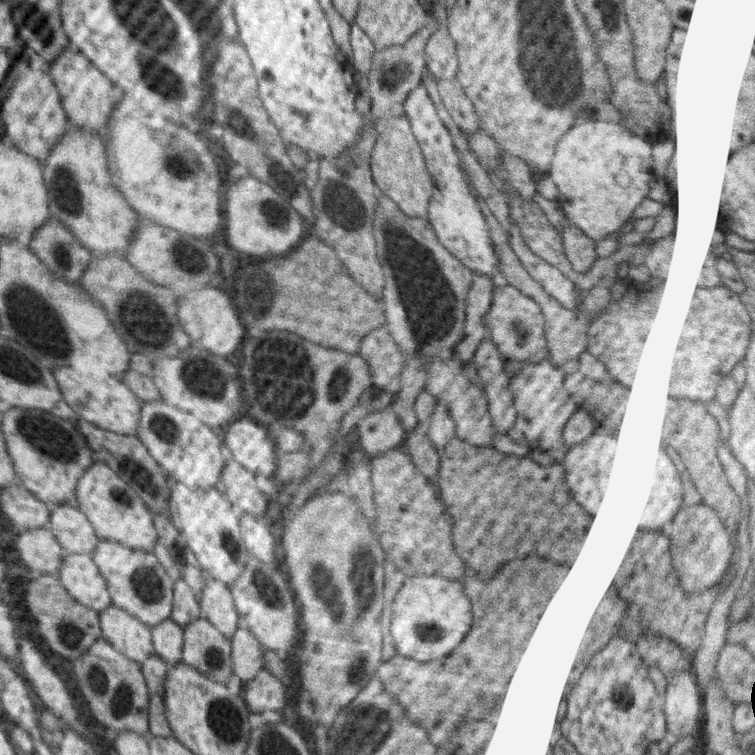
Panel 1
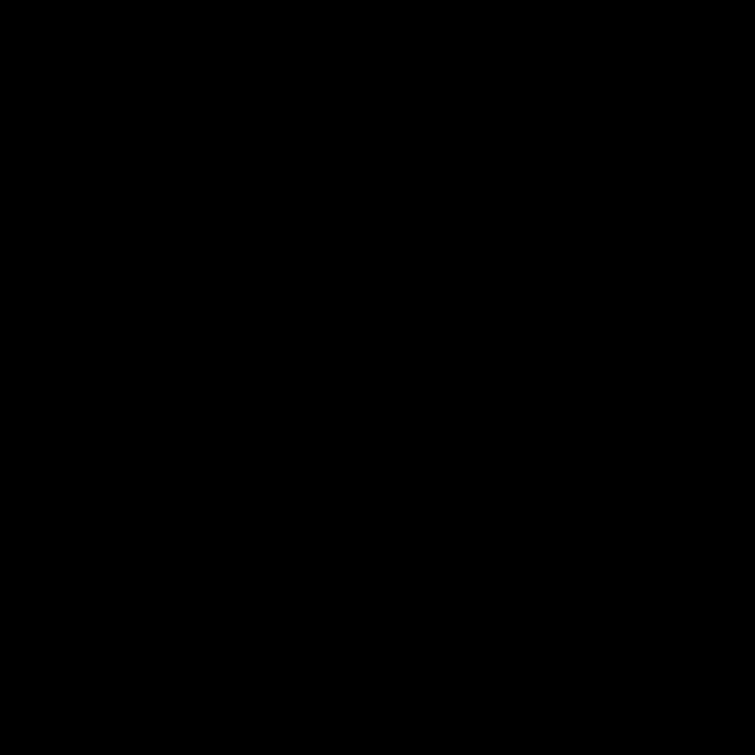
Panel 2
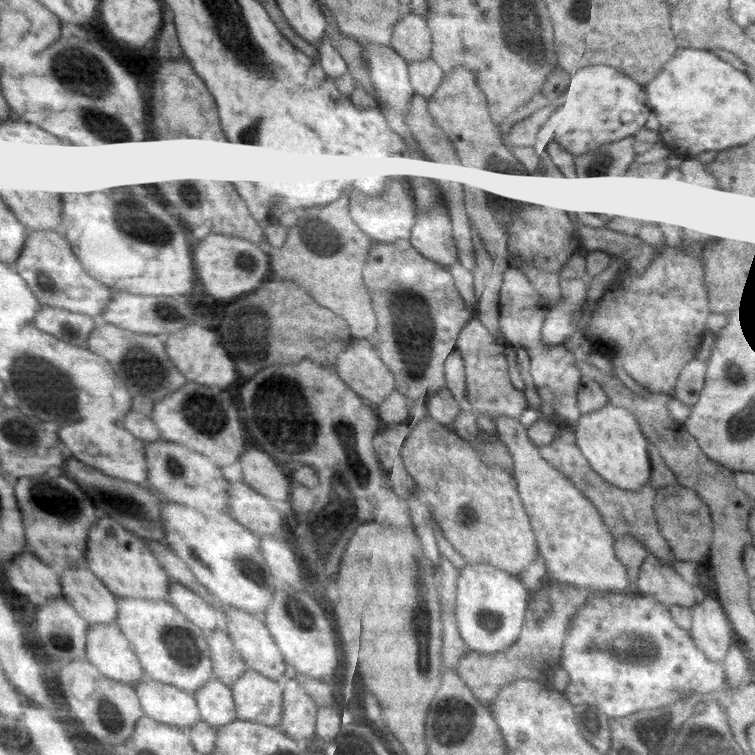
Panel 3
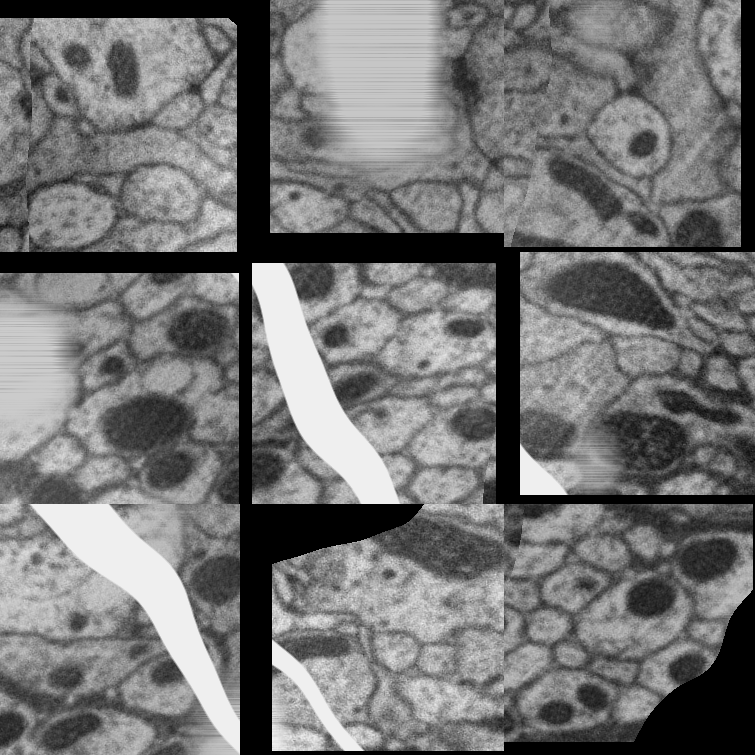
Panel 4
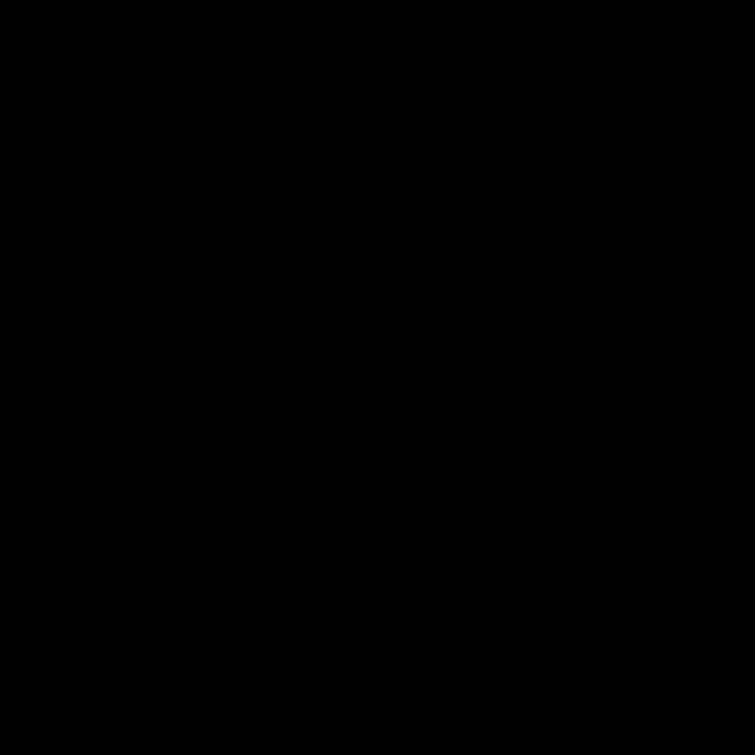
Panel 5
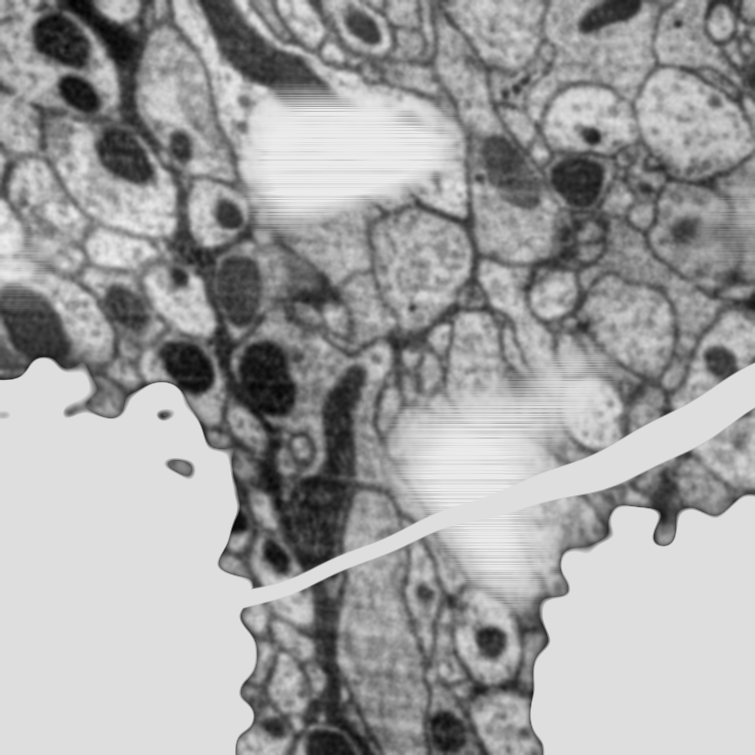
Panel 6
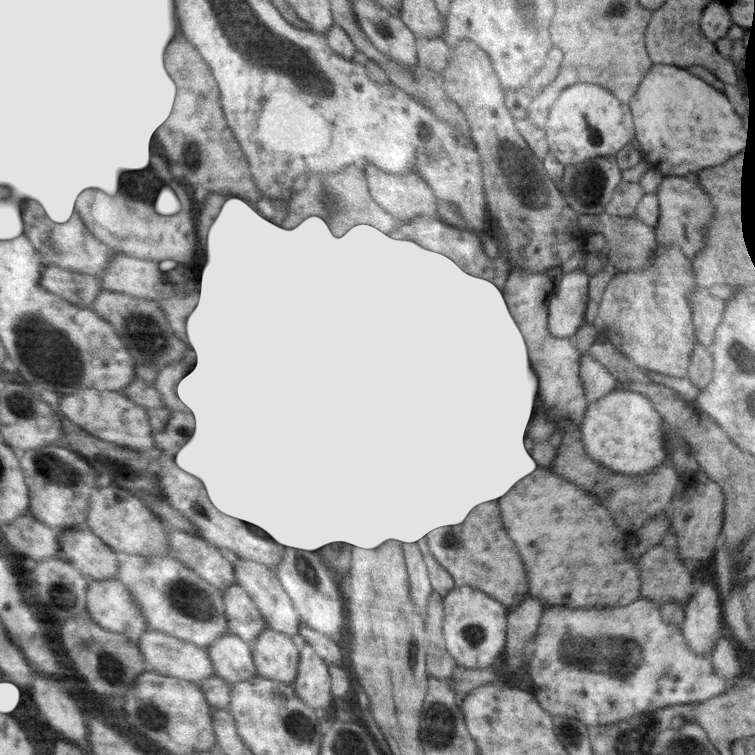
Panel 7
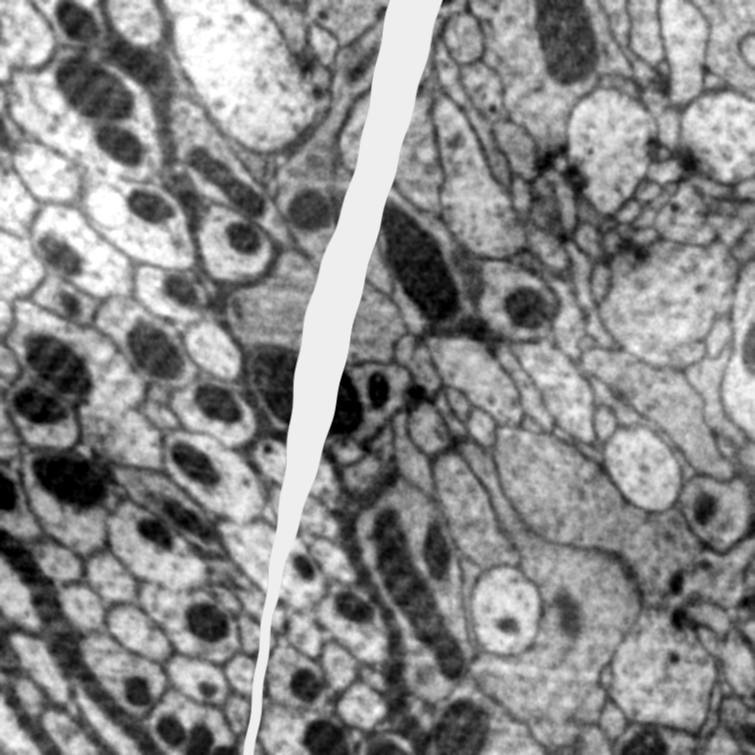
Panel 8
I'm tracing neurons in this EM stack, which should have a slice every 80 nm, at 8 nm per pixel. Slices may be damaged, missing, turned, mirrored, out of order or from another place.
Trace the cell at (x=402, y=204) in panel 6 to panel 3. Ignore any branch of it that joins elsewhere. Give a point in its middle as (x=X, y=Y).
(x=390, y=216)

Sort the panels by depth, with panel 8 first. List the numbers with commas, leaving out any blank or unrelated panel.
8, 1, 4, 3, 7, 6

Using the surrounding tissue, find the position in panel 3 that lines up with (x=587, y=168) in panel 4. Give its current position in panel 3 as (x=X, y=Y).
(x=438, y=584)

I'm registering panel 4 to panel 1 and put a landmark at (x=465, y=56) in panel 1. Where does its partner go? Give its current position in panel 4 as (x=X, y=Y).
(x=412, y=621)

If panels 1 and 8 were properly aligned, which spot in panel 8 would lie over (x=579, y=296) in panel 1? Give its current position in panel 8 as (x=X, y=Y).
(x=582, y=270)

